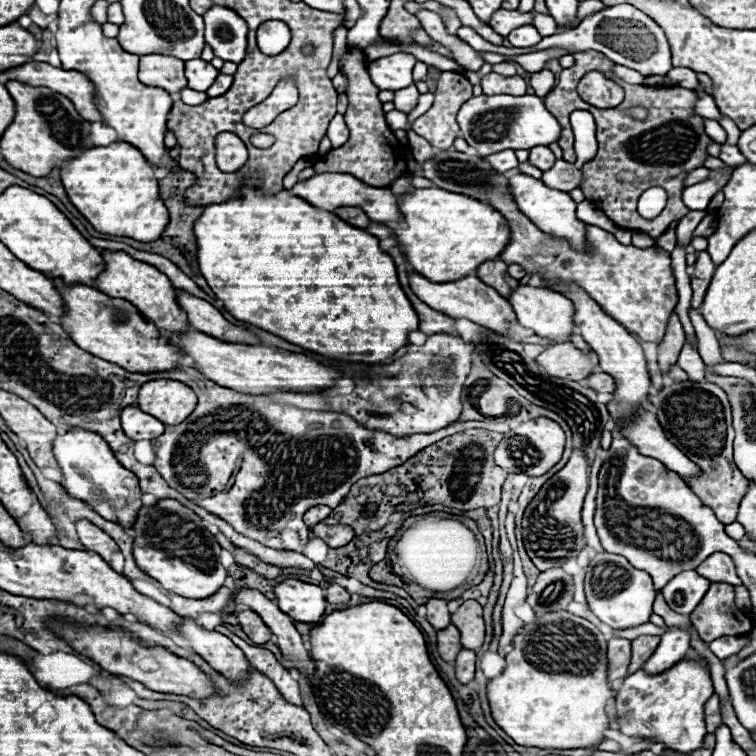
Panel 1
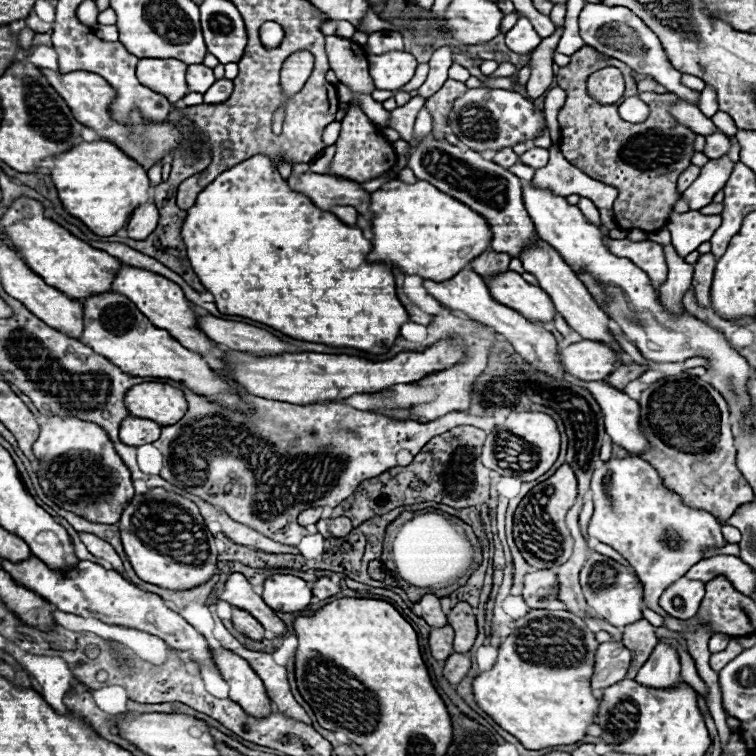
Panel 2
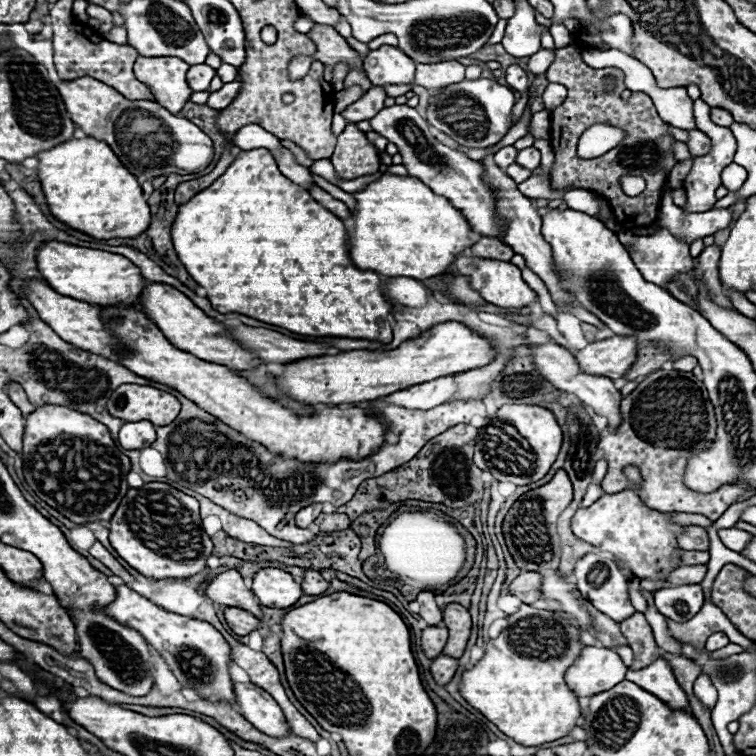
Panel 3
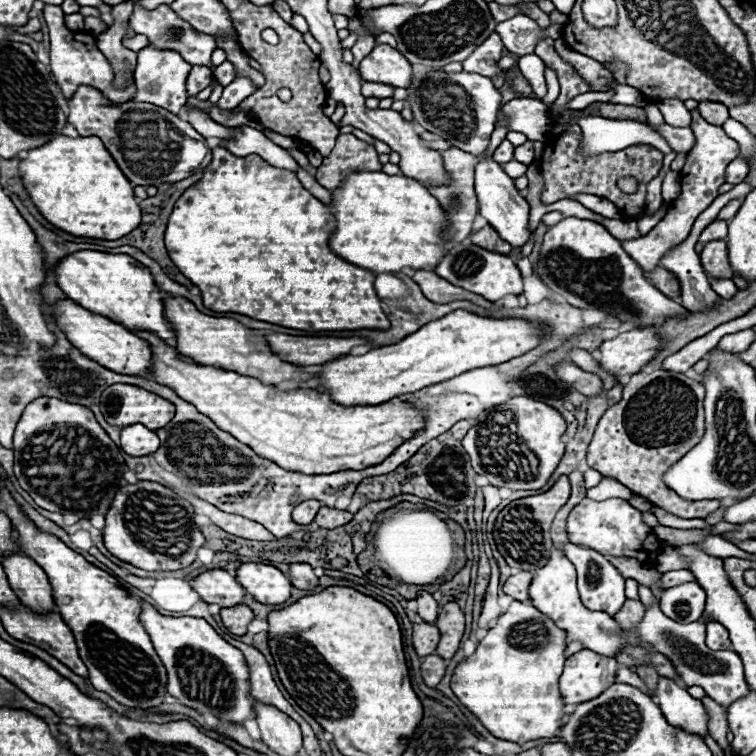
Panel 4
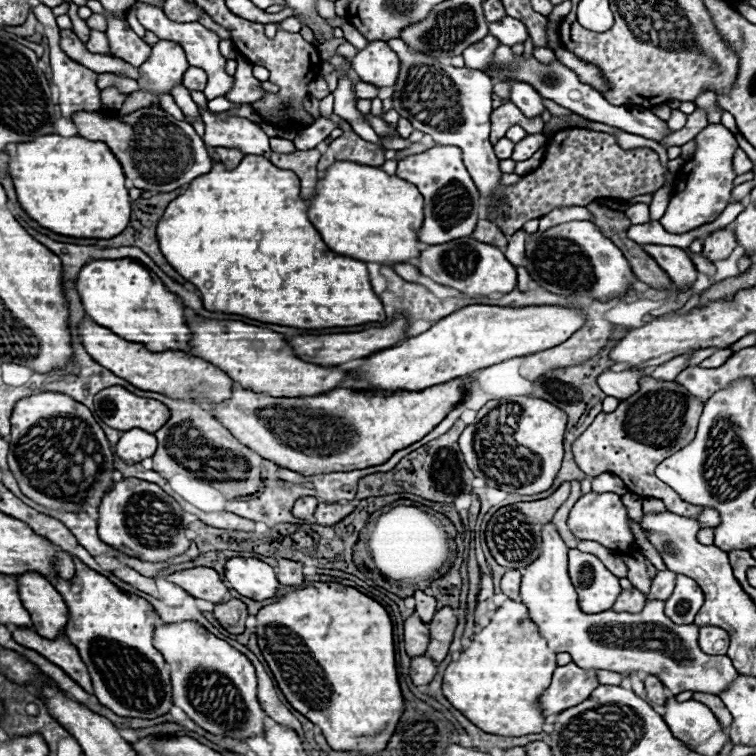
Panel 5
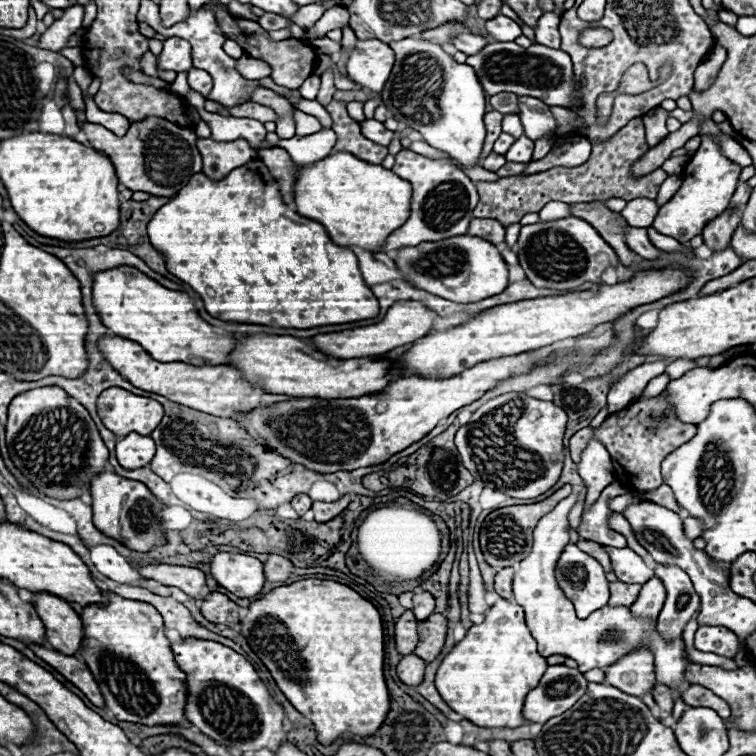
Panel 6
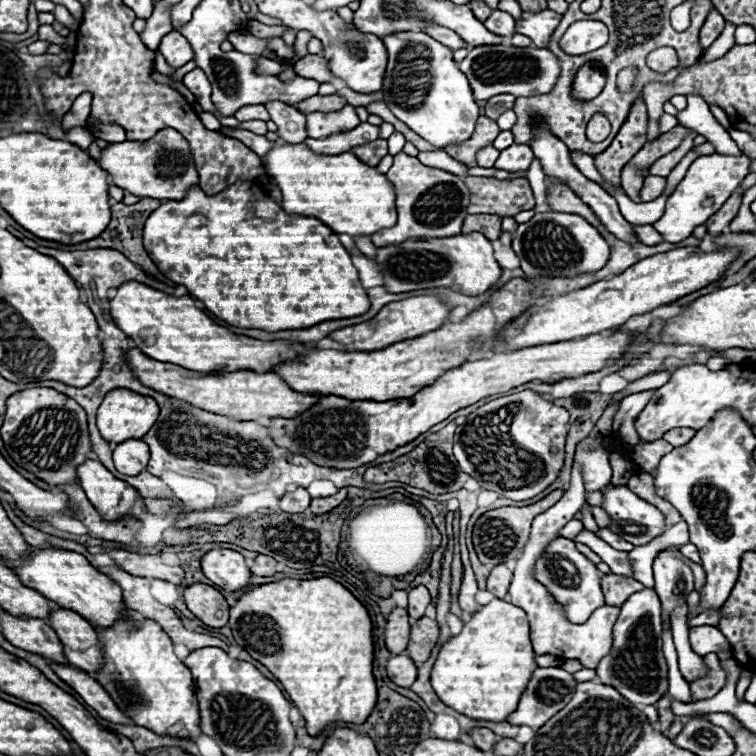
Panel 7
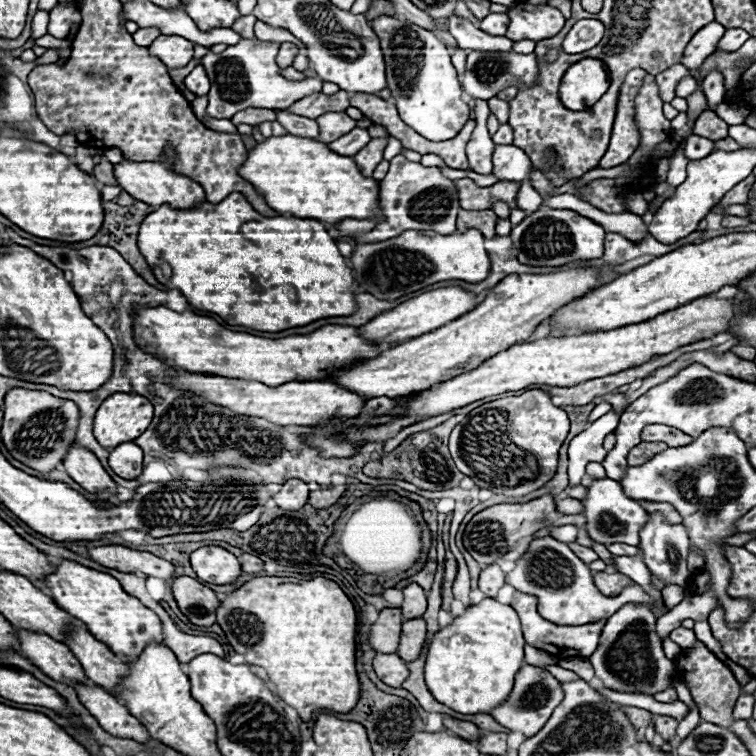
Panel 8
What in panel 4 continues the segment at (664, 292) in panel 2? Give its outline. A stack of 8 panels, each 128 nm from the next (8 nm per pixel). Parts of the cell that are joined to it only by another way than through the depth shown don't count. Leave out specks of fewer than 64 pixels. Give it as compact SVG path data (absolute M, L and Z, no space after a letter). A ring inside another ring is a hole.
M698 110L692 112L692 124L694 124L692 132L696 136L696 144L688 152L688 160L686 160L684 168L680 170L680 184L682 184L680 196L674 202L670 202L668 216L664 216L650 230L650 234L624 242L624 250L644 268L644 271L652 272L654 268L661 265L660 261L666 252L686 240L686 236L692 230L694 220L714 202L714 198L718 196L718 188L726 182L726 168L728 168L730 160L738 158L738 142L728 138L726 132L722 130L722 126L708 124L700 116Z

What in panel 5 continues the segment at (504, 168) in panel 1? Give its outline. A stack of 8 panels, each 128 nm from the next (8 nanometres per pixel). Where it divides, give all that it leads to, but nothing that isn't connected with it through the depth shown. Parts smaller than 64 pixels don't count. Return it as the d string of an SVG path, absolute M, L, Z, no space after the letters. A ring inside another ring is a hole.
M502 138L502 140L494 146L494 152L496 152L496 156L498 156L500 160L510 158L510 156L512 156L512 150L514 150L514 142L508 140L508 138Z

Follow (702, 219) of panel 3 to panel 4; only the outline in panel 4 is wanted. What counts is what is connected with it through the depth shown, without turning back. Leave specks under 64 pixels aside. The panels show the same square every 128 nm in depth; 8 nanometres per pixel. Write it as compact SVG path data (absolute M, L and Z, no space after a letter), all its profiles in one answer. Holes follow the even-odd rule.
M734 198L734 200L730 200L722 210L720 210L720 214L718 214L718 218L722 218L722 220L730 220L736 212L738 212L738 208L740 208L740 204L742 204L742 200L740 198Z

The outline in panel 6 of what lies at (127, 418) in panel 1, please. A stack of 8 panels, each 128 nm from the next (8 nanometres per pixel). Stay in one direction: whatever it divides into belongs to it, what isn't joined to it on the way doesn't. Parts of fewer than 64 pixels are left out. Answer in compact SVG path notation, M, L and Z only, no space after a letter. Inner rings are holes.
M130 432L128 436L120 438L116 444L116 458L122 468L136 470L154 458L154 442L150 436L140 436L136 432Z

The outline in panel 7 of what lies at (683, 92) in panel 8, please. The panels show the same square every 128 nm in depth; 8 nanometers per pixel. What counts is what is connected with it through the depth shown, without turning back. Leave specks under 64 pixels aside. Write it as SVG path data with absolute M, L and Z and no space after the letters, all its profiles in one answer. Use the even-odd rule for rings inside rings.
M690 94L688 98L688 106L686 110L678 112L678 122L686 128L696 130L700 136L704 136L708 142L712 142L716 146L718 154L730 154L730 156L738 156L742 154L738 150L738 146L734 144L734 140L728 136L728 130L722 128L722 124L718 124L718 120L712 116L712 112L708 110L708 104L702 100L702 96L698 94Z

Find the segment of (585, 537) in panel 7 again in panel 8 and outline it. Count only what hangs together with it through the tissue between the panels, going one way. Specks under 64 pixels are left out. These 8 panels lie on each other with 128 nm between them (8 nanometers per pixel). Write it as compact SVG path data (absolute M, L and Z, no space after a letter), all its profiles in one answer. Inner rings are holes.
M566 524L566 526L548 526L550 530L550 536L554 536L556 540L562 540L562 542L574 542L576 540L576 526L572 524Z

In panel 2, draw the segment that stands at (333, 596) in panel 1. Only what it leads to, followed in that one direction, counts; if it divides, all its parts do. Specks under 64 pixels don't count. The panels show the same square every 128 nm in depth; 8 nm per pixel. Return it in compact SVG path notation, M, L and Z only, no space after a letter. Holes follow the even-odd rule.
M318 578L318 580L312 584L312 594L314 594L316 598L320 598L320 600L334 596L338 590L340 590L340 586L334 584L334 582L330 582L330 578Z

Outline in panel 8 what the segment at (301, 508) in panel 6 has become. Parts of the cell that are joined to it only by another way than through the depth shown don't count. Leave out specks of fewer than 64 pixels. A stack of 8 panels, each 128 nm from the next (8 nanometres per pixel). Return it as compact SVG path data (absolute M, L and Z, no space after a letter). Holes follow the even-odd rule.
M288 480L274 496L276 504L286 510L300 510L308 500L308 486L302 480Z

